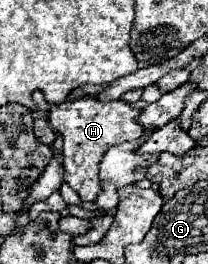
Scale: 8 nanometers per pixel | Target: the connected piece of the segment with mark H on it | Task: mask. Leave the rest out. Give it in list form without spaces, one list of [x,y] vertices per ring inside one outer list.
[[[84,96],[72,102],[66,100],[50,108],[50,124],[64,138],[64,180],[74,192],[78,192],[82,202],[94,202],[100,192],[98,164],[106,150],[110,146],[136,140],[144,134],[144,126],[138,126],[138,114],[140,110],[122,100],[100,102],[94,96]]]

